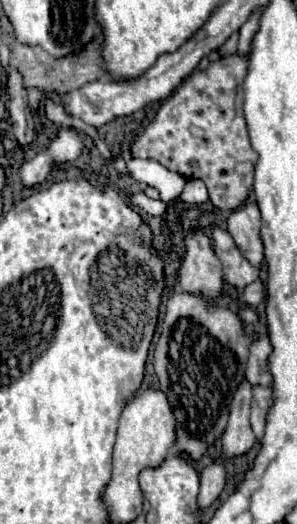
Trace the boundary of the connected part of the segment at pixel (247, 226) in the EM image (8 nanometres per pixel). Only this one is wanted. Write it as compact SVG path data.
M255 202L243 204L235 212L231 212L231 216L227 220L227 230L233 236L233 240L237 242L241 254L257 268L261 266L261 262L265 258L259 228L261 228L261 214L259 214L259 208Z

